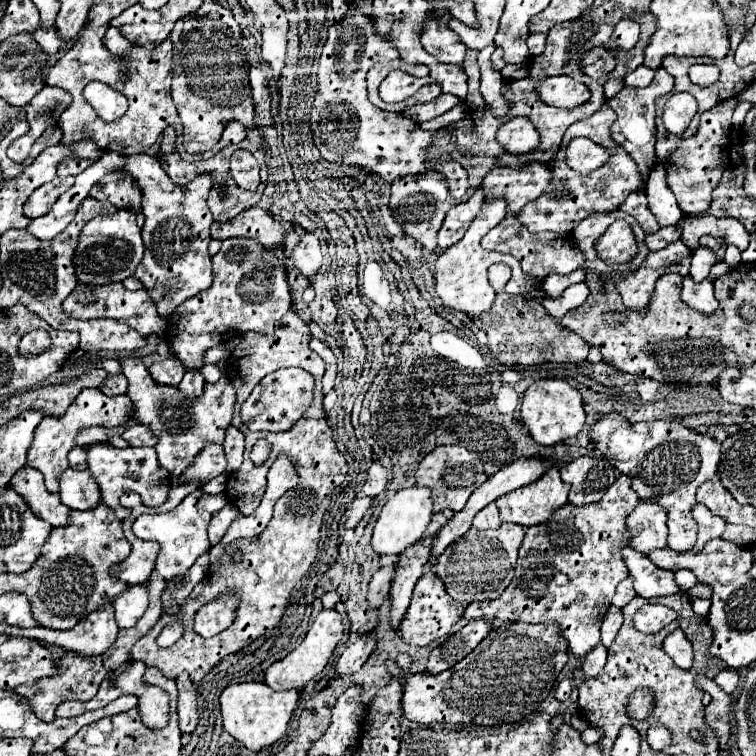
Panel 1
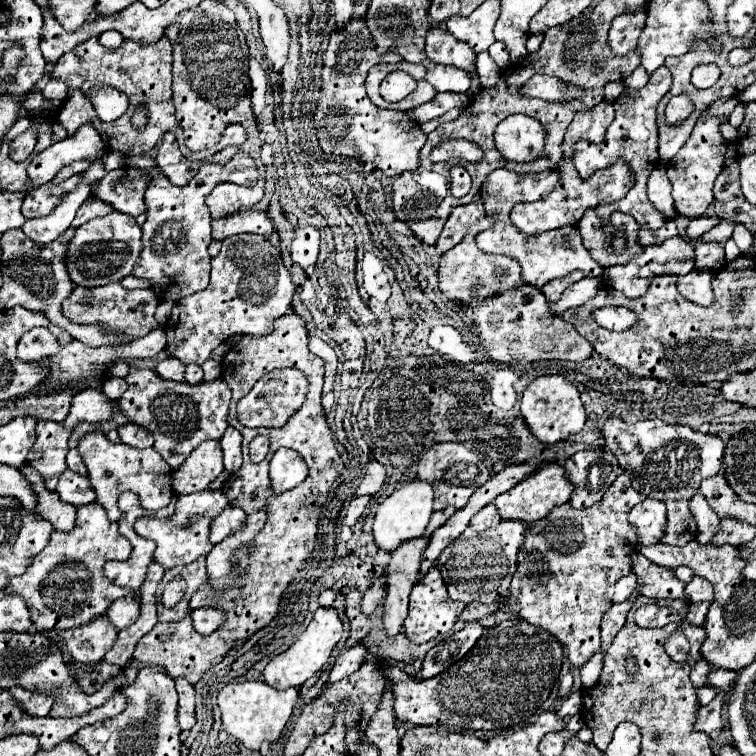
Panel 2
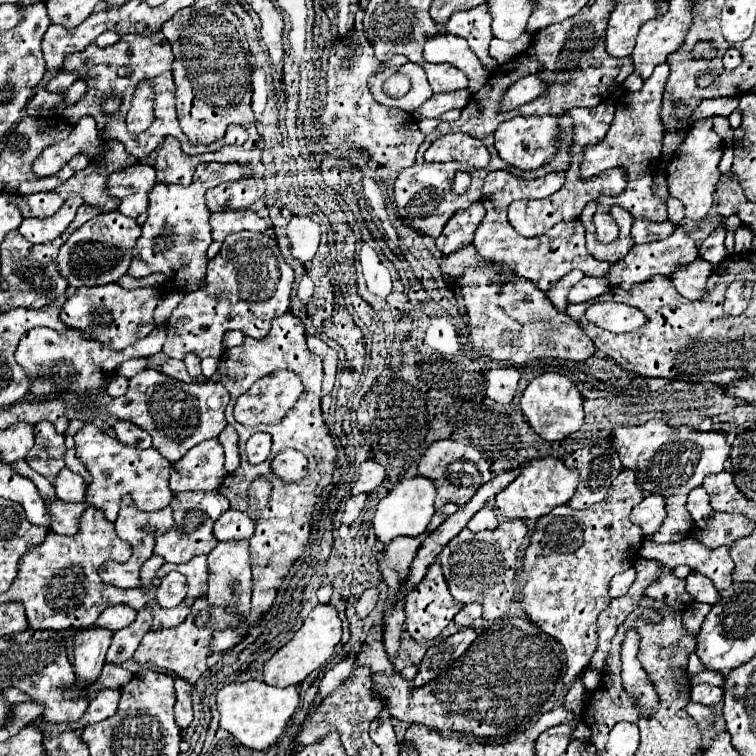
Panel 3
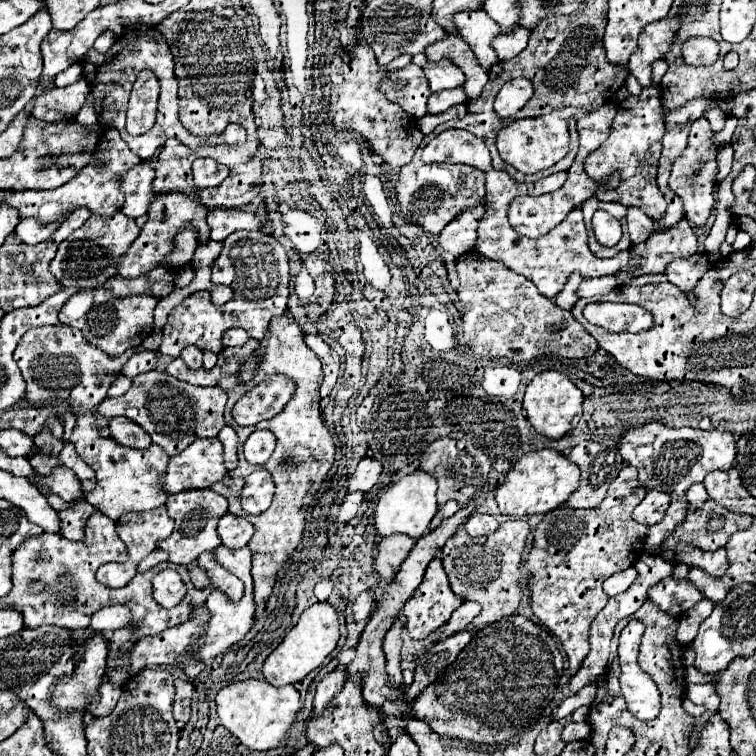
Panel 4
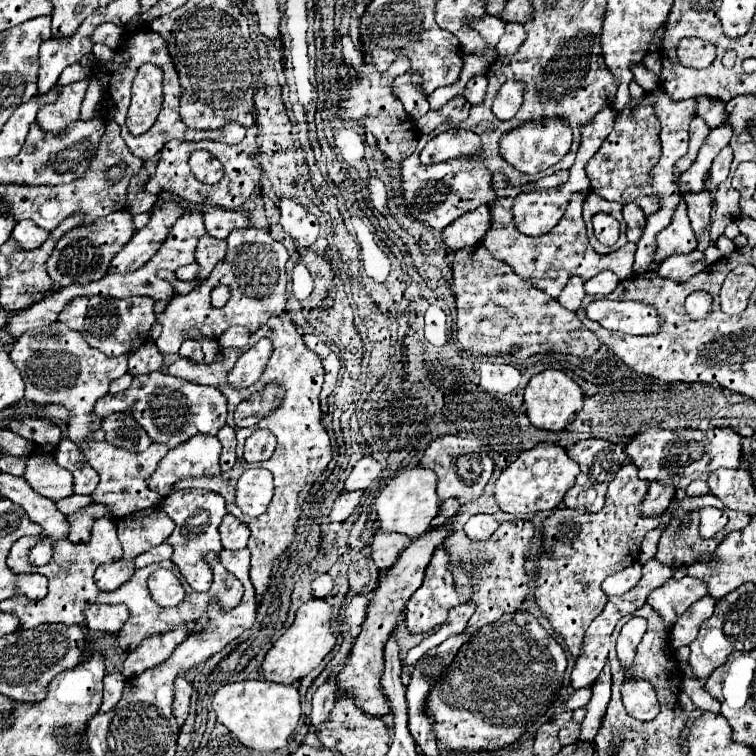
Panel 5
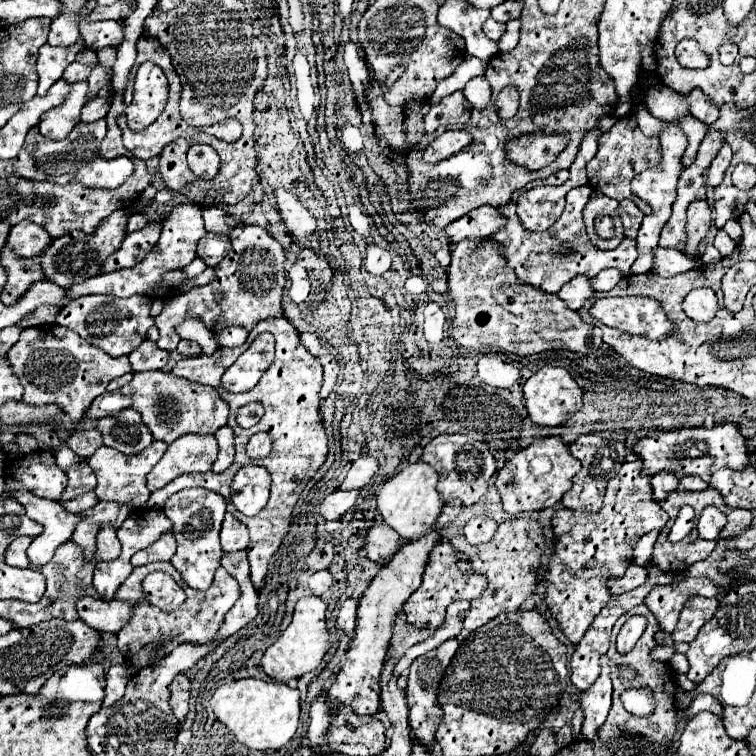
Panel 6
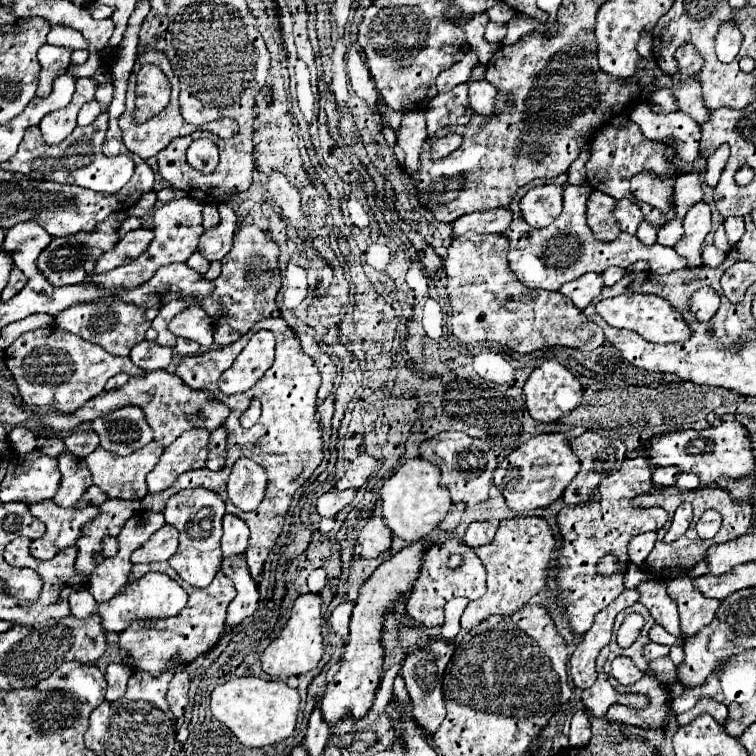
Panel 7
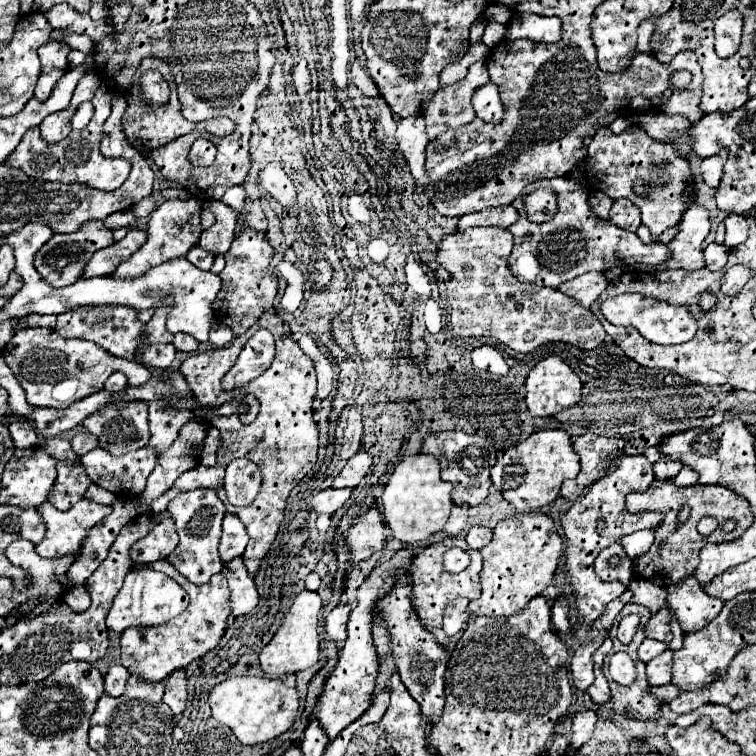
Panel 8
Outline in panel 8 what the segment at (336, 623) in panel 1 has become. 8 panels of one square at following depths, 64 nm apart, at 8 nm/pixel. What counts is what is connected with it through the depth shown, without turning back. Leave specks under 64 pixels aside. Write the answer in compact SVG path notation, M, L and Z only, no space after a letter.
M304 590L296 596L292 608L288 610L284 624L278 628L274 638L260 652L260 666L268 676L284 676L306 670L318 662L320 638L318 638L318 610L322 602L316 592Z

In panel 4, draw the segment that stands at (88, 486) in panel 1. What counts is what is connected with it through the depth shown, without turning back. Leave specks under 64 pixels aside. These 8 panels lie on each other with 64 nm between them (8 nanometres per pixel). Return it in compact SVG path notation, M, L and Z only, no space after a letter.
M58 466L50 476L44 476L44 484L58 494L64 502L74 502L82 498L82 486L80 478L66 466Z

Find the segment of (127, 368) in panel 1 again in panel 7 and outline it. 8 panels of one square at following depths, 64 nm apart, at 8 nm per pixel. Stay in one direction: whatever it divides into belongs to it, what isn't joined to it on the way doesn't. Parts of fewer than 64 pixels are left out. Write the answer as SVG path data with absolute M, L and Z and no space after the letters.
M154 370L154 372L144 372L140 376L132 376L130 382L124 388L112 390L112 392L102 392L96 398L88 400L80 412L76 414L58 414L58 412L48 412L42 416L42 422L54 430L72 430L80 422L90 422L98 416L104 416L108 412L114 412L124 406L138 406L144 410L144 416L154 430L154 440L164 442L164 446L170 446L182 432L192 430L192 428L204 428L208 432L220 428L224 420L230 414L230 408L224 402L218 402L210 392L206 390L192 390L190 386L184 384L184 380L176 374L170 374L166 370Z

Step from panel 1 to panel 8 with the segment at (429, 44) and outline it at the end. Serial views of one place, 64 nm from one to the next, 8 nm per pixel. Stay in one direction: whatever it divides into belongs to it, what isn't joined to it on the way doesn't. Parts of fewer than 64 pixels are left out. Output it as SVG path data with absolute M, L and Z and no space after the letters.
M488 82L476 90L472 96L472 106L476 110L476 116L484 122L500 122L504 116L504 106L498 96L498 86Z

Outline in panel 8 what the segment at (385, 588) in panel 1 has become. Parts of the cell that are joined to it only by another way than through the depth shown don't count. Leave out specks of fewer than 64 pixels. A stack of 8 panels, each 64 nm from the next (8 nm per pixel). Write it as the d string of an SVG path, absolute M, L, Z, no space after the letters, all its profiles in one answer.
M342 604L342 606L336 606L328 614L328 618L326 618L326 634L334 642L344 642L346 640L346 624L348 624L350 610L352 610L350 604Z

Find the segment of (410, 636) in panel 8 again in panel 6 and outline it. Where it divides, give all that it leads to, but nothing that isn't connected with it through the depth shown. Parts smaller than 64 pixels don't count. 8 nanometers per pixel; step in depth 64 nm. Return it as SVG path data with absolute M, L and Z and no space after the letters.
M450 638L448 642L444 642L442 646L430 650L428 654L420 656L414 660L414 664L410 666L410 674L408 674L408 688L406 688L406 698L408 698L408 706L410 706L410 728L412 728L412 736L426 746L428 750L434 744L434 732L436 726L440 724L442 718L442 710L436 702L436 694L438 694L438 684L444 676L444 668L448 668L452 656L456 654L460 642L456 638Z

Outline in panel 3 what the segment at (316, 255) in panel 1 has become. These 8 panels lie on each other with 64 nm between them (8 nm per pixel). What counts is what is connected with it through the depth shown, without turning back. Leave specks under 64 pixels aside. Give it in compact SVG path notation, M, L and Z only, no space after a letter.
M294 216L294 224L288 224L288 238L292 242L294 260L306 264L314 258L320 244L320 226L310 218Z

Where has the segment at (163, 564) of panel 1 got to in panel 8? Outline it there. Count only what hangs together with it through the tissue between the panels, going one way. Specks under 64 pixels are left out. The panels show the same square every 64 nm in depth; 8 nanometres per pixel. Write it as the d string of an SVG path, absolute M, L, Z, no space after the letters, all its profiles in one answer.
M198 488L178 494L168 504L168 514L174 518L176 530L180 534L180 544L168 556L168 562L192 584L206 584L216 572L222 570L222 560L218 556L218 542L222 536L222 518L226 508L222 500L210 488Z

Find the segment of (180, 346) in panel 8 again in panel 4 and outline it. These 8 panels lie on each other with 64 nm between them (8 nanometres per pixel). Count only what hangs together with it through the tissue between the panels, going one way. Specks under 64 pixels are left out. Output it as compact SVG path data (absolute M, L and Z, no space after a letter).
M188 346L184 352L182 352L182 360L186 362L186 366L190 370L200 370L202 368L202 352L196 350L196 346Z

